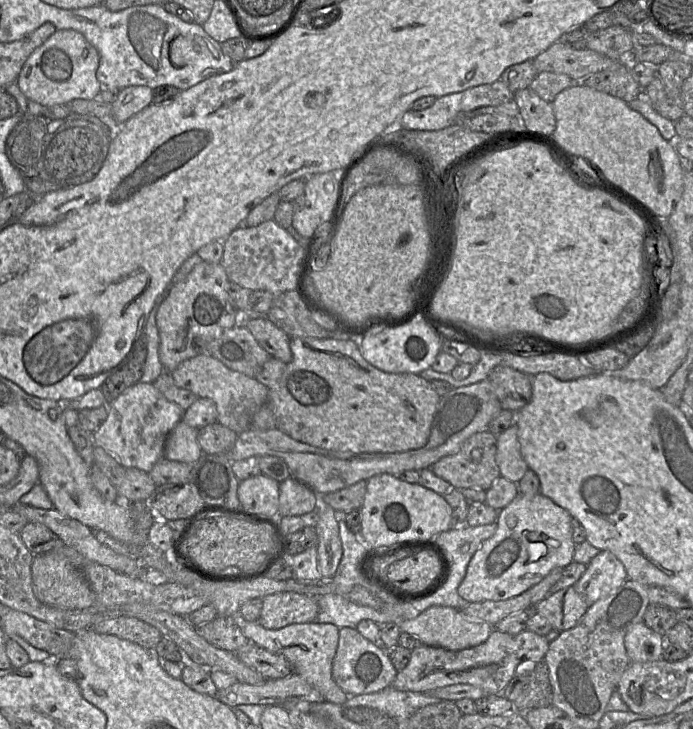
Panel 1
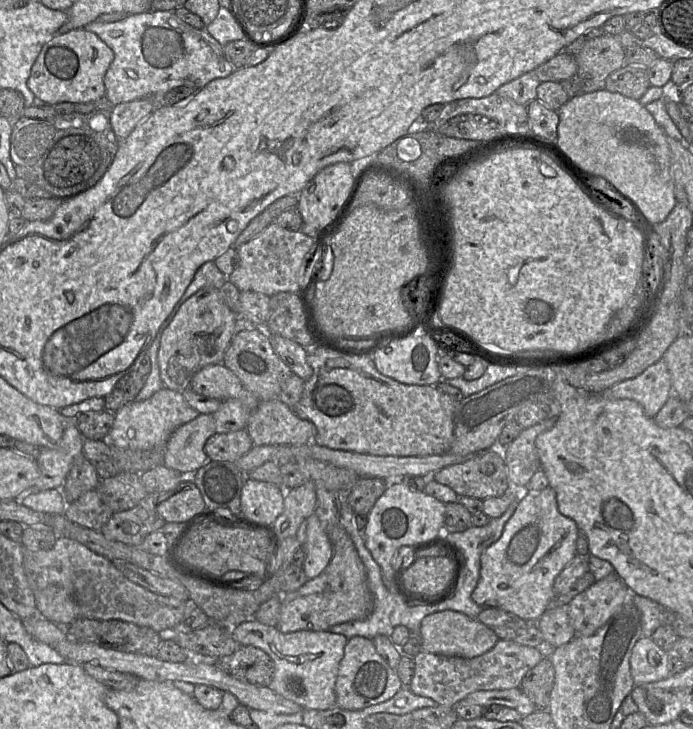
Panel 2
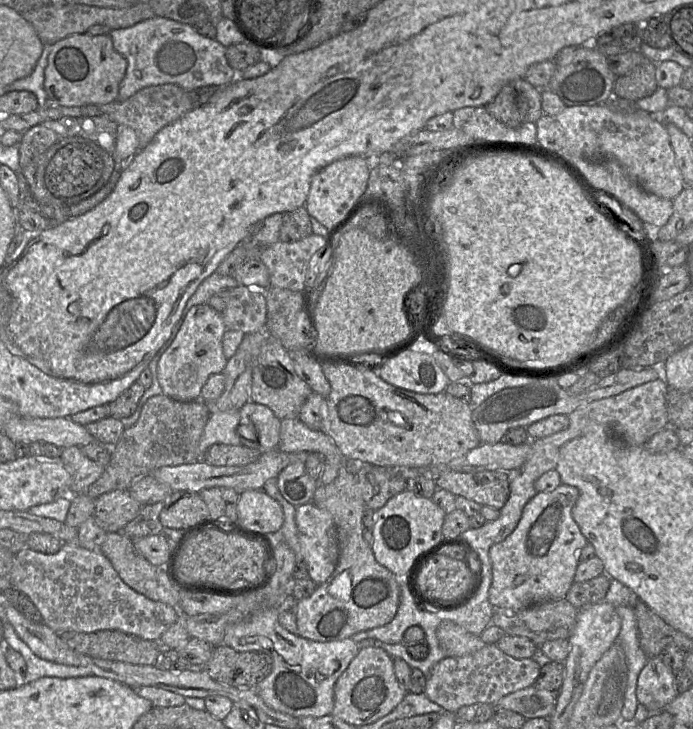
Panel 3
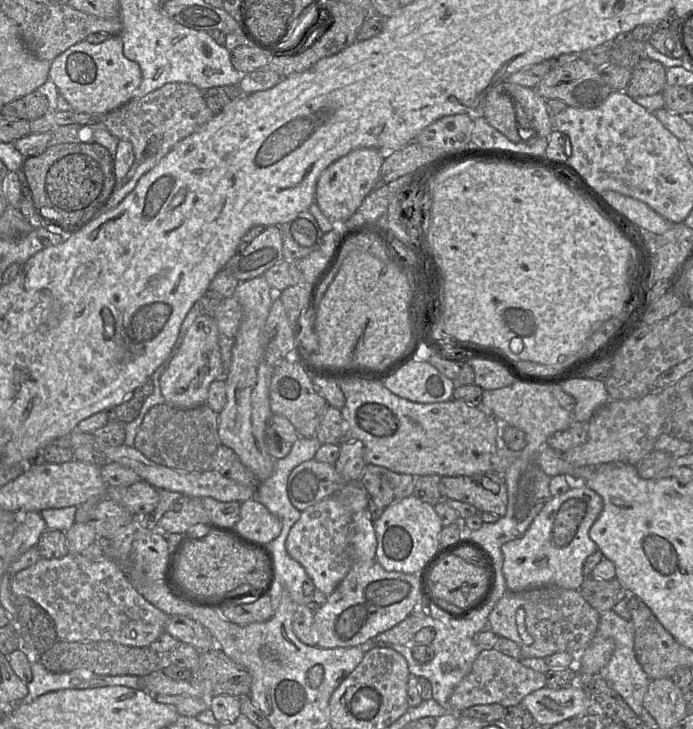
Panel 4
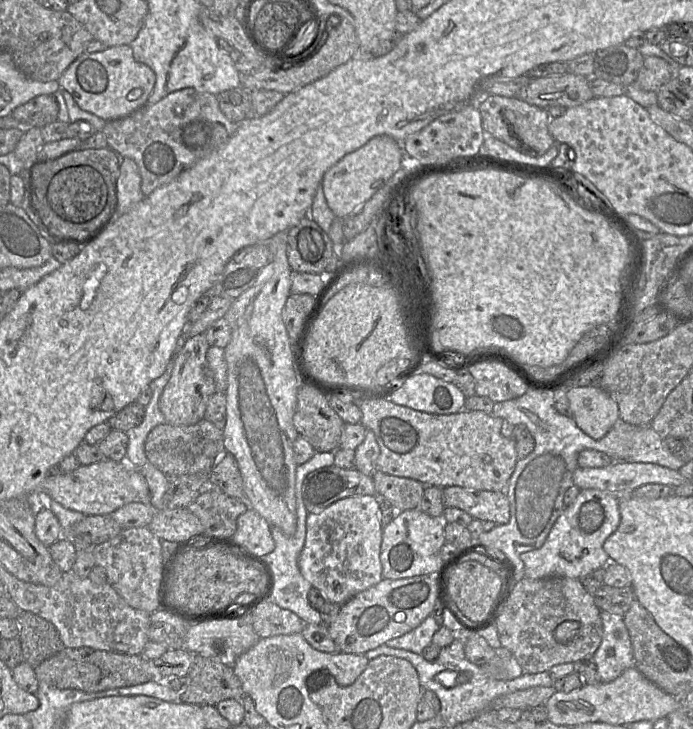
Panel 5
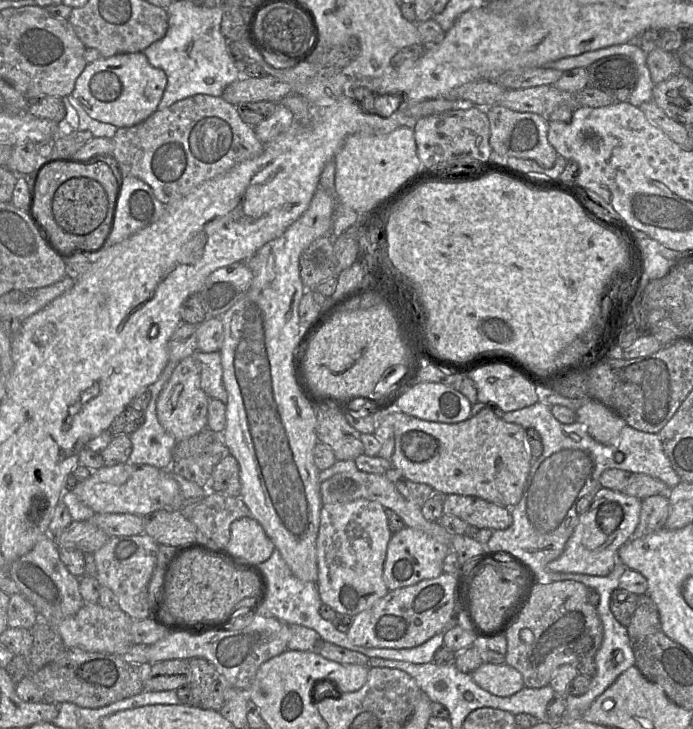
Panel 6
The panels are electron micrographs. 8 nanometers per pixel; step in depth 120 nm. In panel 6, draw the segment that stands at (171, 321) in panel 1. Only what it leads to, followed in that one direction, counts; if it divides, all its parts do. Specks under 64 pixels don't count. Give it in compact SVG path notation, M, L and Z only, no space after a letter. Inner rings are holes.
M193 356L181 360L157 400L157 417L176 441L187 439L207 428L209 398L201 388L200 366Z

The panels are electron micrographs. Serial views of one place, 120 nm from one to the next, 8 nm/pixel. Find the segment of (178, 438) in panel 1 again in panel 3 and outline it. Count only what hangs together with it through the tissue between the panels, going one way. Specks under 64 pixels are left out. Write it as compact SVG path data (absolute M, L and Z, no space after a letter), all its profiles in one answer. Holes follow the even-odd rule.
M239 410L210 414L199 442L200 457L204 461L208 449L213 444L242 445L241 438L236 431L239 420Z

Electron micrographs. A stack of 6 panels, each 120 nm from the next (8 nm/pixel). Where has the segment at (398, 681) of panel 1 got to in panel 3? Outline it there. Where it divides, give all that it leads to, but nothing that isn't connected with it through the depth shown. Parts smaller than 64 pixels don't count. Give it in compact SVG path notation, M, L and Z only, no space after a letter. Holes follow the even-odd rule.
M489 644L474 653L446 657L435 664L426 679L424 694L445 712L451 713L476 703L496 705L506 695L534 686L540 669L541 666L532 658L516 659L504 653L497 645Z

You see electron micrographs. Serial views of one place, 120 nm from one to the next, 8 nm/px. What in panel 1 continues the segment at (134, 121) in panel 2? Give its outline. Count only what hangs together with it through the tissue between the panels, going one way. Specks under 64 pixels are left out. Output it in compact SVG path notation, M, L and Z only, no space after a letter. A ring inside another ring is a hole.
M128 86L119 90L112 104L112 116L124 124L133 115L152 104L153 89L148 86Z

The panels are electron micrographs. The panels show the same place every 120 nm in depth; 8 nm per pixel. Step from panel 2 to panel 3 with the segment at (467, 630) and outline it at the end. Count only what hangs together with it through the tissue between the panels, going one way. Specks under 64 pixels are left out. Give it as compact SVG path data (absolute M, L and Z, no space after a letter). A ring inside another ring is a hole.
M451 620L442 621L436 631L439 645L446 657L461 657L485 646L481 637L468 632Z

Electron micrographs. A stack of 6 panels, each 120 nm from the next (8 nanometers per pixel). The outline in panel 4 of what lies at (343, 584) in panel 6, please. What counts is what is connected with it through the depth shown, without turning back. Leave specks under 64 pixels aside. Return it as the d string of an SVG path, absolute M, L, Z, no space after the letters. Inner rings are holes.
M330 496L301 512L285 545L289 556L303 566L315 587L329 596L355 561L376 560L377 538L367 509L353 511Z

